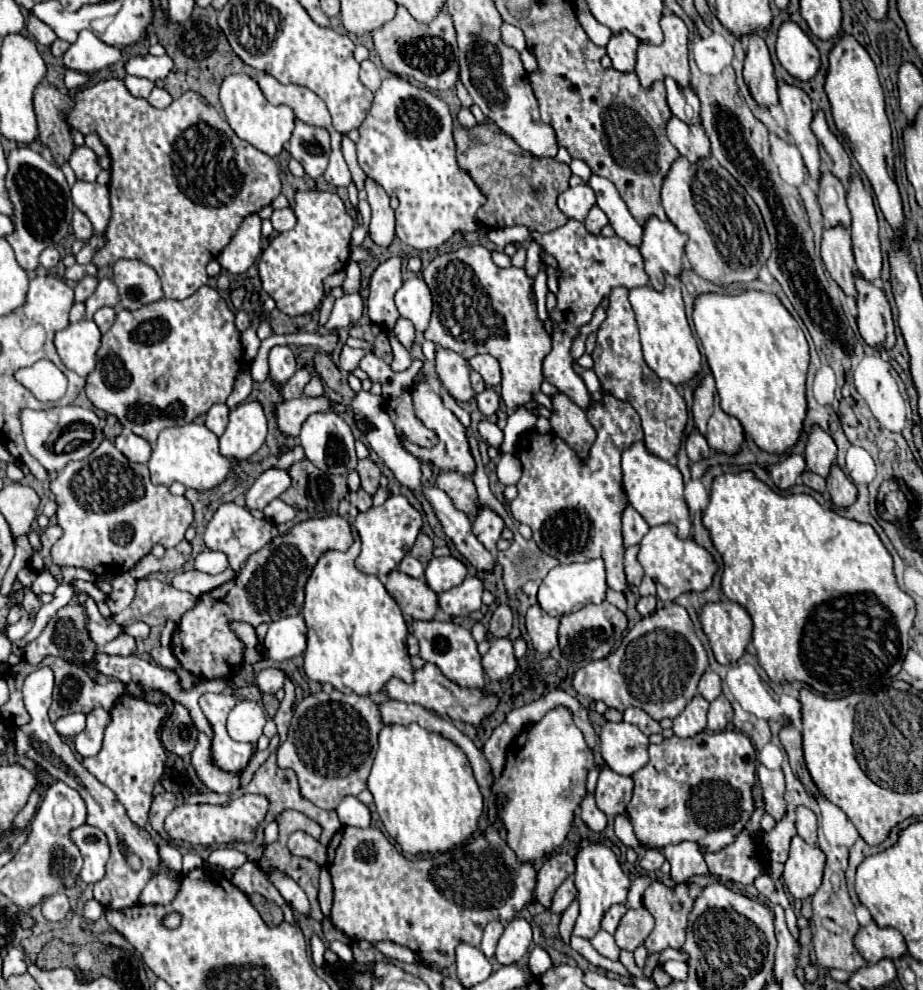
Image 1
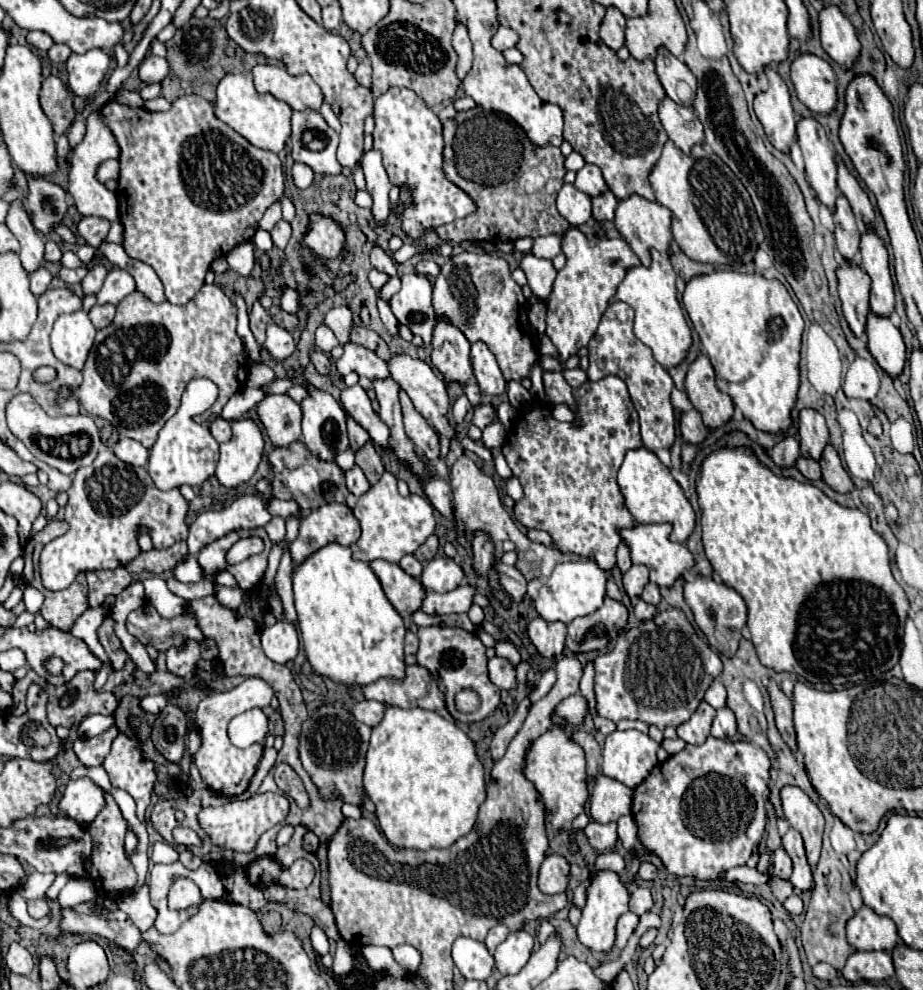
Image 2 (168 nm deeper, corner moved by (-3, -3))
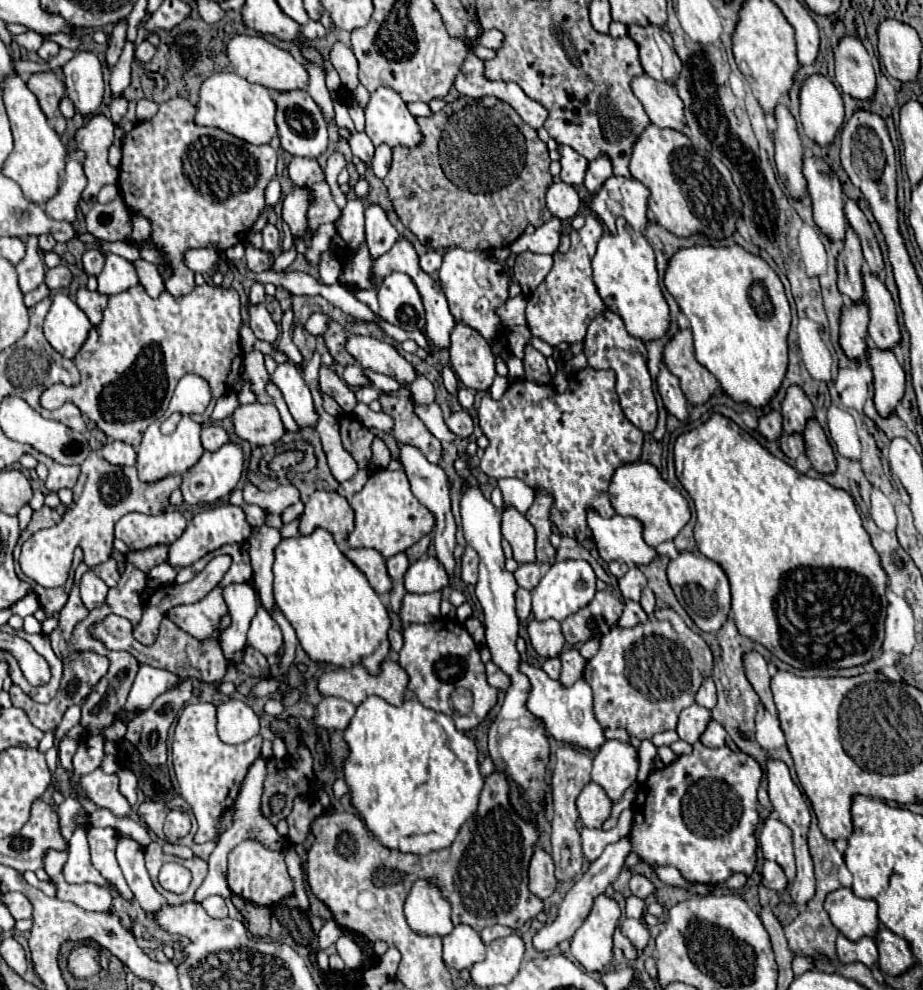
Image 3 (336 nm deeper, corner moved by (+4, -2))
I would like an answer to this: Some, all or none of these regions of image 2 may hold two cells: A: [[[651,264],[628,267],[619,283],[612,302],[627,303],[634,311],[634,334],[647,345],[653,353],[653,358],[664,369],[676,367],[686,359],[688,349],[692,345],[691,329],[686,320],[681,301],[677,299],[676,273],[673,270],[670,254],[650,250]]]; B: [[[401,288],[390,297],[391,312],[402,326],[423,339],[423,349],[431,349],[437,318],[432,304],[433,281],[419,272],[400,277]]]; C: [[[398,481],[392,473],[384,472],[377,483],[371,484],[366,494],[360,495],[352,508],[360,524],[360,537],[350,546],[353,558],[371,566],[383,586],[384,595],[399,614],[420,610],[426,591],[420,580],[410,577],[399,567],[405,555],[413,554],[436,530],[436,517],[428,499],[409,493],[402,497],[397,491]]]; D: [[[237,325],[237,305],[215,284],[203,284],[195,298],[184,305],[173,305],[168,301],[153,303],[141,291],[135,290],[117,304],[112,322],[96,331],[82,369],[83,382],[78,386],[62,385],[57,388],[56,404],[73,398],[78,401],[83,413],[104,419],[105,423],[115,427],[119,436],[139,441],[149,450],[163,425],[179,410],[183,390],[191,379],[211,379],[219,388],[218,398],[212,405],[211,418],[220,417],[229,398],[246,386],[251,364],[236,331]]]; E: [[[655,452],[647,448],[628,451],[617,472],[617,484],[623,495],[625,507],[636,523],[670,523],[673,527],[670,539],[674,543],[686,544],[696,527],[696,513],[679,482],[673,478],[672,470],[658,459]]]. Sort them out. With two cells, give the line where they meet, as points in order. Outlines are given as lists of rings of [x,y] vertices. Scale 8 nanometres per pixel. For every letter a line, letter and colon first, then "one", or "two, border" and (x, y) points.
A: one
B: one
C: two, border (368, 564), (375, 558), (384, 558), (387, 561), (398, 564)
D: one
E: one

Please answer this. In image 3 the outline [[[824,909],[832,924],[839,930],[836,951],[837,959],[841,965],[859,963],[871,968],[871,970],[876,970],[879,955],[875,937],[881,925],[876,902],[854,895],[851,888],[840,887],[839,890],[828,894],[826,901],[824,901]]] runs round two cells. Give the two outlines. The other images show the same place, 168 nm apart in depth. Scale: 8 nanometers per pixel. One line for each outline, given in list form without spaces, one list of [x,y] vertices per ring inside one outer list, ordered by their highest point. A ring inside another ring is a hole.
[[[840,887],[828,894],[824,909],[839,934],[851,942],[865,937],[875,939],[881,925],[876,902],[854,895],[851,888]]]
[[[838,934],[836,940],[837,959],[841,965],[864,964],[864,966],[876,970],[878,965],[878,950],[875,939],[865,937],[856,942],[851,942],[842,934]]]

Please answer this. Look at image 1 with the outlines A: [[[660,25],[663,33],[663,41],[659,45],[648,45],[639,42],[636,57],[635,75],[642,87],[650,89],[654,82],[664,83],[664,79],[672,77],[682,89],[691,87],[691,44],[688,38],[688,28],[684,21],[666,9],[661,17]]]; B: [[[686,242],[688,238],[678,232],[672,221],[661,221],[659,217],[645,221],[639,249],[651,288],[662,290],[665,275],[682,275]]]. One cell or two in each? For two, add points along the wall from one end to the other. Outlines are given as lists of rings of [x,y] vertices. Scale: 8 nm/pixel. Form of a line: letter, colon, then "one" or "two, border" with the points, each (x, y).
A: one
B: one

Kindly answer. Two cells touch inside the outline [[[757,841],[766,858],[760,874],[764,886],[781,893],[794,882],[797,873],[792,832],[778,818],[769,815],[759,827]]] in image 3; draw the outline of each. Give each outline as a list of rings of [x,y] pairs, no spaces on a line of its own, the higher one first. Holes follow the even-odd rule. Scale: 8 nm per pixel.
[[[769,815],[759,827],[757,841],[762,848],[765,860],[778,862],[785,872],[787,882],[793,883],[797,867],[790,828],[778,818]]]
[[[772,860],[765,861],[760,874],[762,875],[764,886],[769,888],[770,891],[781,893],[789,885],[785,872],[778,862],[773,862]]]

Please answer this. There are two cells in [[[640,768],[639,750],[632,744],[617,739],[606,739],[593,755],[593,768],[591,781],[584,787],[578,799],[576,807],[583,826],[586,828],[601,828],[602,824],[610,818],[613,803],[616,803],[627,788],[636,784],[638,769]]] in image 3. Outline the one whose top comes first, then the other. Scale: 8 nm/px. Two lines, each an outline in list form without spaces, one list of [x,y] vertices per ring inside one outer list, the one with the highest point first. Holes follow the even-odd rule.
[[[606,739],[594,752],[591,781],[602,786],[616,803],[627,788],[637,783],[639,768],[639,750],[628,742]]]
[[[590,781],[576,799],[579,819],[584,827],[590,829],[602,827],[610,818],[612,806],[612,799],[608,797],[604,788],[594,781]]]

